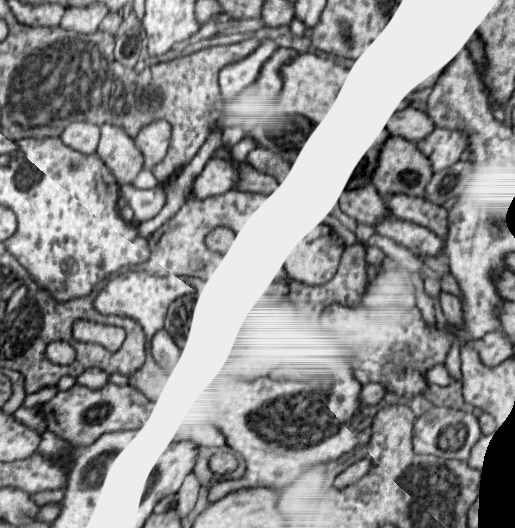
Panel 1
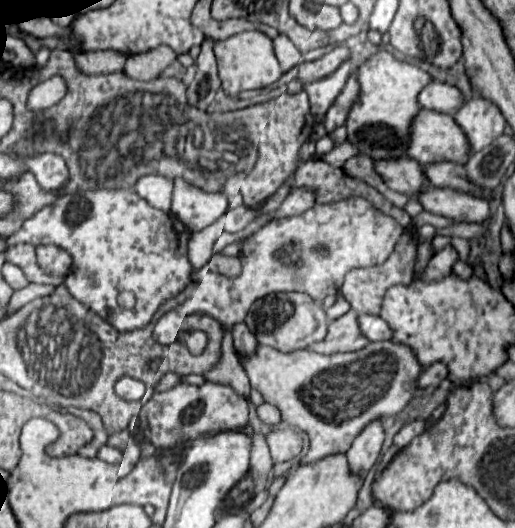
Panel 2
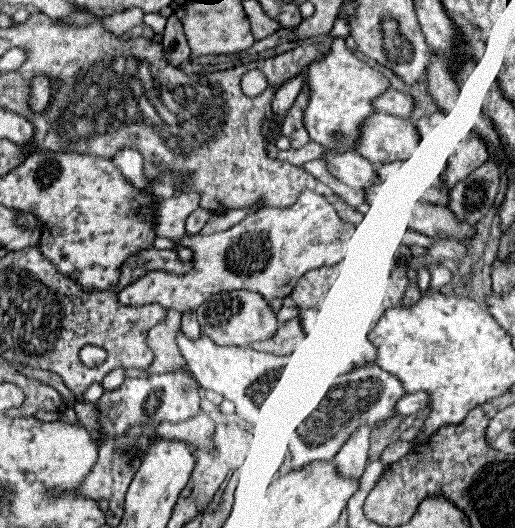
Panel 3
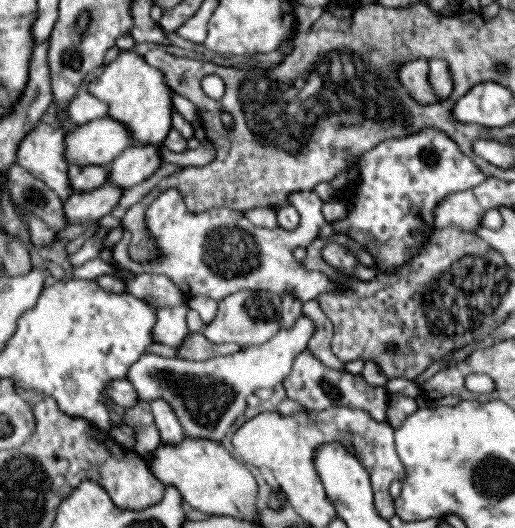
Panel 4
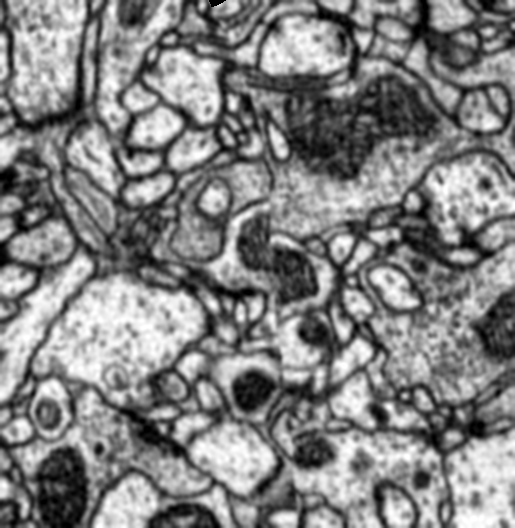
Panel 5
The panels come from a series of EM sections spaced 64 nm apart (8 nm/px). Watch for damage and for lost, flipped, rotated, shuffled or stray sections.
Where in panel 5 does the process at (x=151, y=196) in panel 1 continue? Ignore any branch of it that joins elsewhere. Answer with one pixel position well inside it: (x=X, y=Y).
(x=339, y=247)

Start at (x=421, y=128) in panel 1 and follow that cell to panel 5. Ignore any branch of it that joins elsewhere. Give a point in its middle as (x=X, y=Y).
(x=137, y=100)

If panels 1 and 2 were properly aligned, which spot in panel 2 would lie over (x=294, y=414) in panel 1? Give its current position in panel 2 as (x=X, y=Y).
(x=346, y=383)

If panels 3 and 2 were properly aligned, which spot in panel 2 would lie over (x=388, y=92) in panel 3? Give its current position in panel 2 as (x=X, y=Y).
(x=423, y=89)

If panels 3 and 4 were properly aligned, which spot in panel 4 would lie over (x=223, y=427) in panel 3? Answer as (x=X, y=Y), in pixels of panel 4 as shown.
(x=266, y=422)

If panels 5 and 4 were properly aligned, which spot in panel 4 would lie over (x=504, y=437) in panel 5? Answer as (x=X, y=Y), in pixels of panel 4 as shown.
(x=455, y=411)

